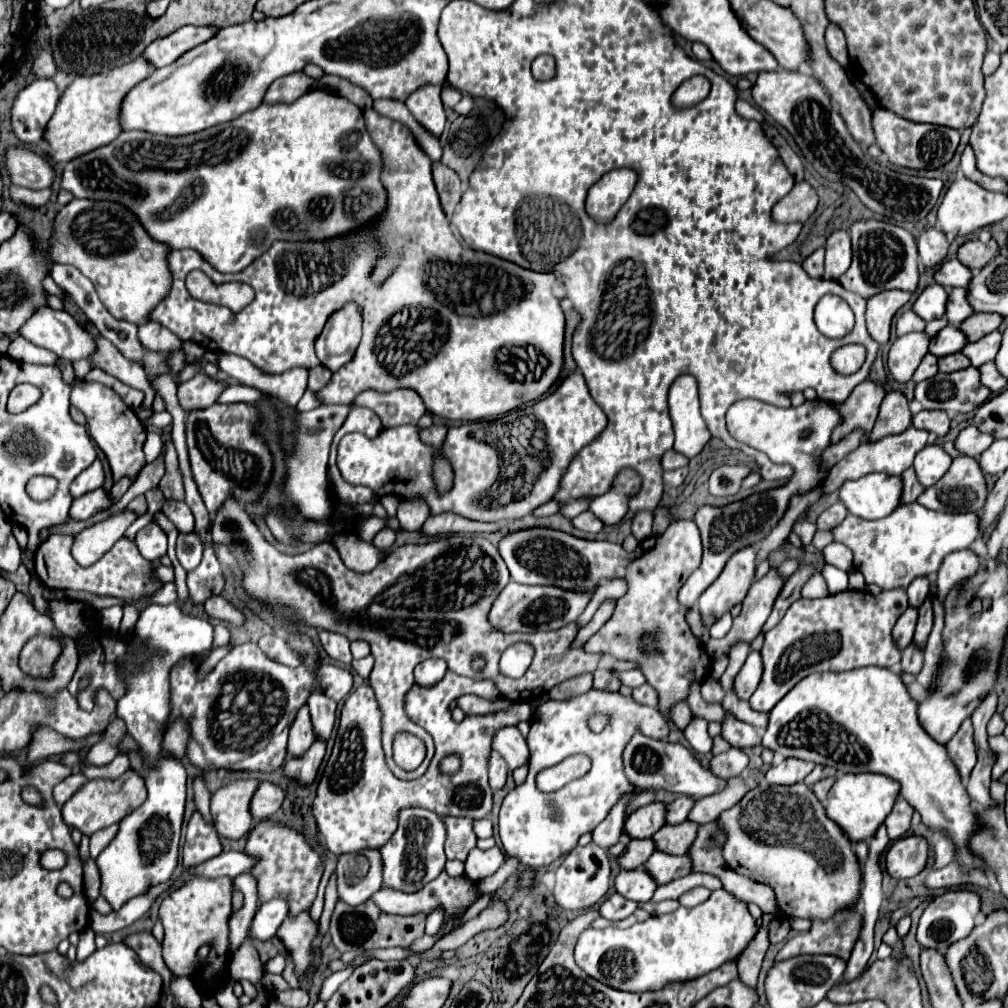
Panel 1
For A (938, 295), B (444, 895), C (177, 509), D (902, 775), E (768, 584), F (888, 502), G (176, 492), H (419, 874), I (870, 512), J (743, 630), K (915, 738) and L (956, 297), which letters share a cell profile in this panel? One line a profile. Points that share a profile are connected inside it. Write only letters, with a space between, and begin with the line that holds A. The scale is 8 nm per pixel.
A
B
C
D K
E J
F I
G
H
L

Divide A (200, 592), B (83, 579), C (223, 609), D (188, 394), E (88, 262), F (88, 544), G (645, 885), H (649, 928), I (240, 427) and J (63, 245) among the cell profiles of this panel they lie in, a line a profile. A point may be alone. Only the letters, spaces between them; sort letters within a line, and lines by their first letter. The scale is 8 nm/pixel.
A
B
C
D
E J
F
G
H
I

